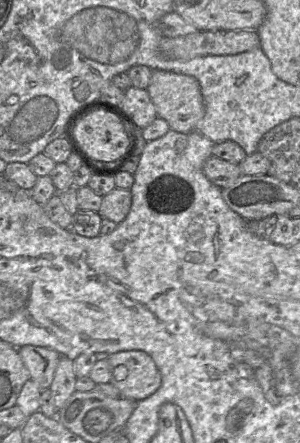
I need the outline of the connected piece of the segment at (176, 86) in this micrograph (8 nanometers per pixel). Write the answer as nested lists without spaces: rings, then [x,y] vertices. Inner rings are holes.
[[[152,70],[150,82],[146,88],[153,102],[157,116],[164,119],[170,129],[188,133],[195,130],[197,123],[205,113],[203,98],[198,80],[190,75],[164,70]]]

